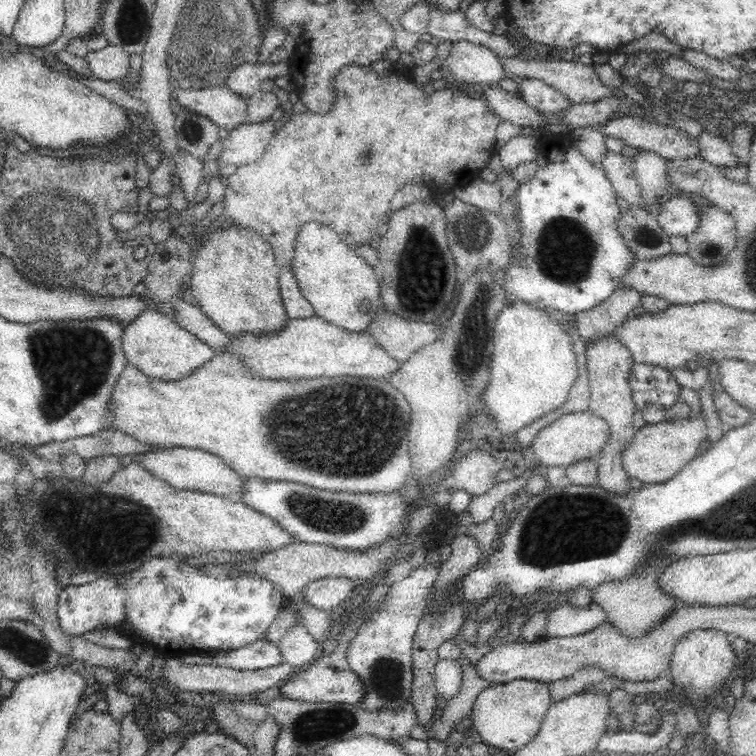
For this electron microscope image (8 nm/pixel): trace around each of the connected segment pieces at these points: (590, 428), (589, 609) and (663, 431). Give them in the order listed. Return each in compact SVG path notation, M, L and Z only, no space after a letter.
M590 410L562 416L540 431L532 447L536 459L548 467L567 467L576 462L598 460L611 438L610 426Z
M595 602L583 609L574 609L567 603L547 614L545 636L548 638L578 636L586 634L604 622L607 622L607 615Z
M682 418L665 419L658 424L647 424L642 429L638 430L634 441L623 451L621 460L623 469L627 472L629 479L636 479L642 484L660 484L670 480L673 476L685 465L699 455L699 450L702 442L708 437L708 429L703 418Z

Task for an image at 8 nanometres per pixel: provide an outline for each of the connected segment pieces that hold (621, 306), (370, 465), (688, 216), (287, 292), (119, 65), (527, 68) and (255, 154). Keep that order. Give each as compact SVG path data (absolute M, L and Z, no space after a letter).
M622 286L610 298L598 304L596 308L576 314L574 321L580 335L586 339L586 344L596 335L614 333L618 326L626 322L628 314L636 306L642 305L643 295L632 287Z
M226 352L218 353L210 362L206 362L202 368L196 370L192 376L182 378L178 382L164 382L150 378L140 371L140 369L129 363L122 370L118 384L114 386L112 400L110 400L108 407L110 407L110 411L115 415L114 427L126 435L132 436L137 442L146 446L172 446L199 449L208 452L218 457L222 463L230 468L230 470L233 470L242 480L256 477L265 481L287 481L332 493L390 494L398 493L409 482L410 475L412 474L408 447L408 426L411 424L411 412L406 402L407 400L404 400L404 396L396 388L392 388L391 383L384 378L352 378L350 376L340 376L340 378L304 378L300 382L294 382L294 380L290 380L290 382L270 380L264 377L254 376L254 373L248 369L248 365L244 363L242 357L238 357L236 353Z
M677 196L665 197L657 221L660 229L670 236L688 237L697 228L700 207L692 201Z
M292 266L282 267L279 272L280 295L286 313L291 320L312 318L315 316L315 310L312 303L306 299L302 289L298 286L298 279L294 275Z
M107 45L96 51L88 51L84 58L94 79L101 81L128 81L132 78L128 67L130 54L120 46Z
M499 56L500 64L506 72L518 76L518 78L543 81L548 87L559 91L573 104L593 103L604 96L626 97L622 90L614 91L604 88L593 71L593 66L582 65L582 63L571 63L570 61L542 62L534 59L526 59L520 56Z
M266 121L242 124L230 131L222 142L222 150L215 156L217 164L234 164L239 167L256 162L274 136L272 125L267 125Z

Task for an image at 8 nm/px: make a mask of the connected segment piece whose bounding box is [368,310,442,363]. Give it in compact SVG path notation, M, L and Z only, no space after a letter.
M383 310L376 314L372 324L368 326L368 332L399 363L406 362L423 346L438 342L442 334L436 324L406 322Z

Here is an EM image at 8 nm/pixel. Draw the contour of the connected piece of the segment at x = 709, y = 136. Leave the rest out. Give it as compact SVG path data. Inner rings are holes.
M706 132L698 137L698 147L700 156L719 168L738 168L742 165L732 150L732 145L722 138L722 134Z

